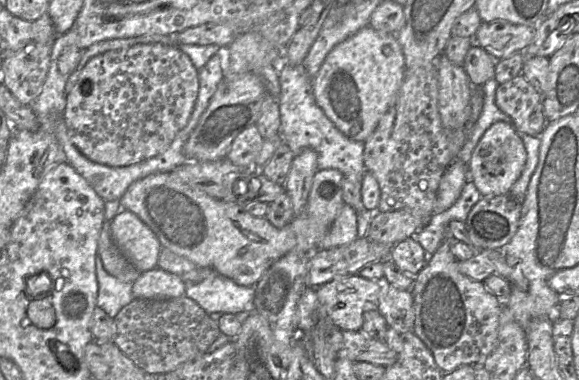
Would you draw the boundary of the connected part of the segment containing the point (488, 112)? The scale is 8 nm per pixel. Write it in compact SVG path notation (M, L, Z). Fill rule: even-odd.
M495 78L488 80L483 86L484 103L481 114L474 124L471 133L469 133L468 138L458 154L459 160L461 160L467 167L469 165L472 152L479 140L485 133L485 131L494 123L498 121L504 121L512 124L512 119L504 114L496 105L496 89L498 87L498 82Z

